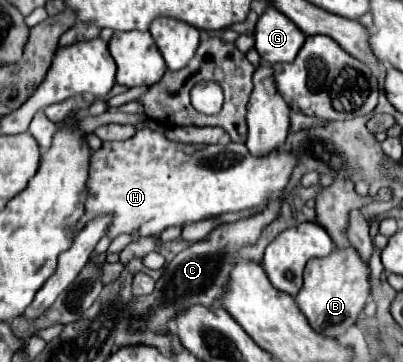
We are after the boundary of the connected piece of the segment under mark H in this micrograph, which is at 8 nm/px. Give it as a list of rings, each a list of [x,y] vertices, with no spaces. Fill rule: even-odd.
[[[143,126],[133,138],[123,142],[103,142],[101,150],[91,154],[89,168],[89,196],[87,196],[87,214],[79,222],[79,230],[85,226],[91,216],[113,214],[113,224],[107,230],[107,236],[113,240],[115,236],[127,232],[137,236],[153,236],[161,234],[167,226],[185,226],[191,222],[199,222],[211,216],[241,212],[247,208],[263,208],[269,200],[281,198],[283,190],[291,178],[291,172],[297,164],[297,158],[281,148],[277,152],[269,152],[265,156],[253,156],[245,144],[177,144],[169,142],[161,132]]]

